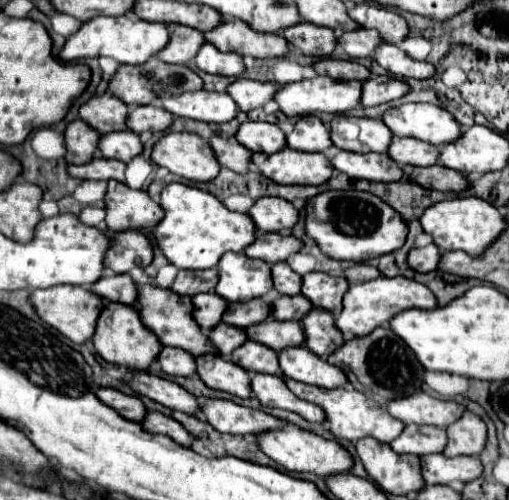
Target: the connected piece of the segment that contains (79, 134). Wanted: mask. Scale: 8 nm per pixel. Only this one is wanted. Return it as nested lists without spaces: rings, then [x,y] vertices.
[[[74,120],[68,124],[64,138],[66,138],[66,162],[68,164],[86,164],[94,158],[96,150],[98,150],[98,140],[100,140],[100,132],[96,132],[94,128],[90,128],[84,120]]]

